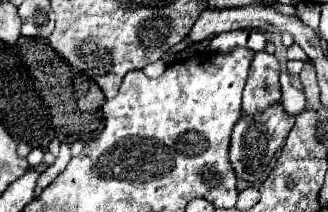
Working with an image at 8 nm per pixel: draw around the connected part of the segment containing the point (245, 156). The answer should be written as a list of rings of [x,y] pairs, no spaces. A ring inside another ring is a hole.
[[[281,103],[269,107],[267,111],[263,111],[257,117],[239,119],[237,125],[233,127],[233,137],[231,137],[231,147],[229,147],[229,163],[231,163],[237,179],[243,179],[247,183],[263,181],[267,167],[271,165],[275,153],[281,149],[283,139],[291,131],[293,123],[295,123],[295,117],[285,115]]]

